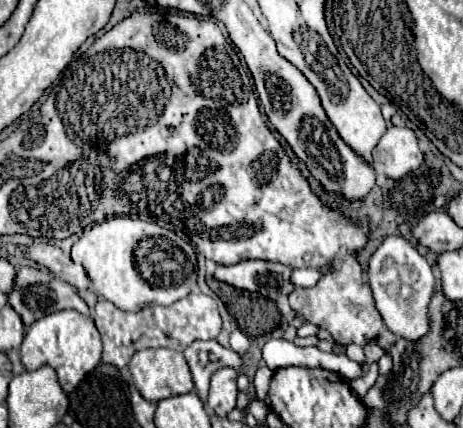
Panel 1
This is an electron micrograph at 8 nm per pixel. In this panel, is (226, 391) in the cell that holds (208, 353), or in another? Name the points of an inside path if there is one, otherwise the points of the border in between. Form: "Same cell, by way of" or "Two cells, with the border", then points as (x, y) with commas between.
Two cells, with the border (206, 404), (210, 380), (216, 370), (232, 367), (240, 372)

